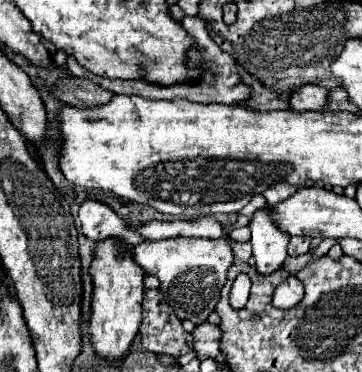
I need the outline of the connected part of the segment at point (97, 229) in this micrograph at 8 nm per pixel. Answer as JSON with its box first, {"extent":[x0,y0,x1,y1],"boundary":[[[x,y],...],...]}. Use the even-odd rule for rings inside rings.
{"extent":[80,201,144,245],"boundary":[[[84,201],[80,211],[80,225],[82,225],[82,233],[90,239],[90,241],[102,241],[104,237],[116,237],[124,243],[138,245],[140,241],[144,241],[140,235],[132,233],[124,221],[104,203],[98,201]]]}

